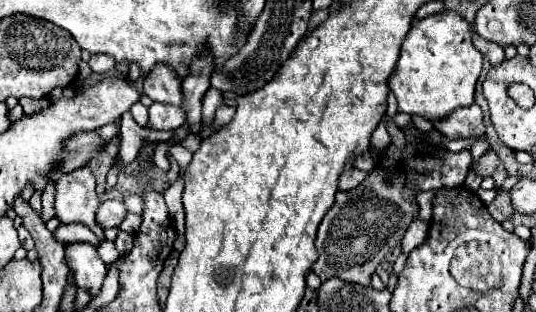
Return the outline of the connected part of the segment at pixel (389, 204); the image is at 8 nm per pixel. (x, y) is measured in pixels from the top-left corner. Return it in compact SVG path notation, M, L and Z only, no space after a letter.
M411 124L411 128L405 132L407 136L407 150L399 152L393 144L385 150L379 166L367 176L367 180L357 186L355 190L349 192L339 192L335 196L335 204L333 208L325 214L319 230L317 230L317 240L315 240L315 248L319 252L317 262L313 264L313 272L325 282L329 278L341 278L345 282L351 284L361 284L361 286L371 286L371 274L375 272L377 264L383 260L383 256L393 250L395 246L401 244L401 238L411 222L413 216L417 216L419 206L415 202L415 194L419 190L431 190L431 188L455 188L455 186L463 186L469 166L473 162L473 156L469 150L463 152L449 152L449 150L441 150L440 147L423 143L422 136L418 136L419 141L415 142L413 137L417 137L420 133L415 130L415 126Z

